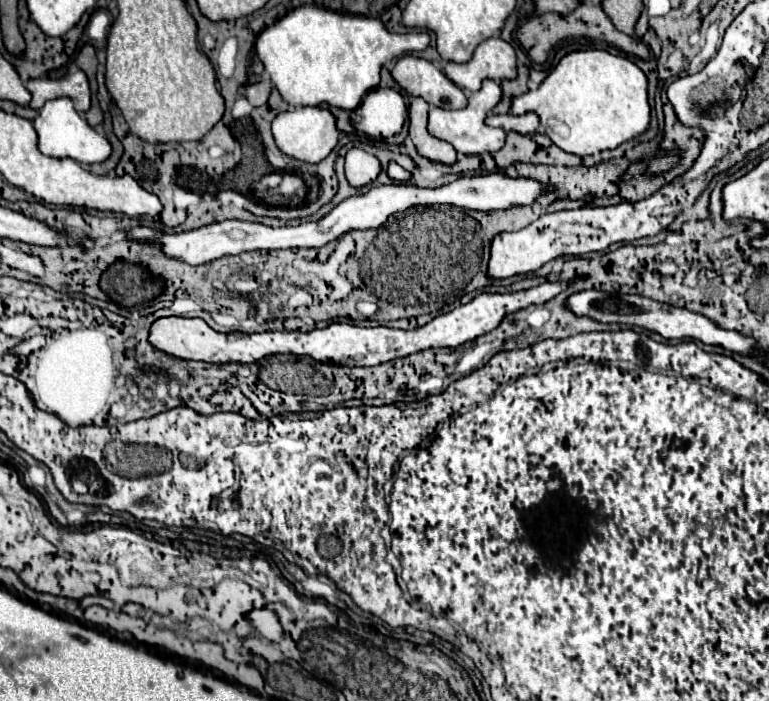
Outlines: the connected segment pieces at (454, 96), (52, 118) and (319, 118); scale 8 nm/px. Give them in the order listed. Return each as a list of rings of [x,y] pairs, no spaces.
[[[405,55],[395,63],[391,75],[407,95],[423,97],[429,105],[441,109],[463,109],[467,105],[465,93],[427,59]]]
[[[53,99],[53,101],[47,101],[45,107],[39,111],[39,117],[33,121],[35,125],[35,131],[39,135],[39,149],[41,153],[49,155],[49,157],[71,157],[75,159],[77,163],[85,163],[85,165],[91,165],[91,163],[101,163],[105,161],[109,155],[111,155],[111,145],[109,141],[99,135],[73,107],[73,101],[71,99]]]
[[[297,107],[293,111],[279,113],[273,119],[271,129],[273,129],[273,137],[277,141],[277,147],[285,155],[299,159],[299,161],[305,161],[305,163],[323,161],[339,141],[337,117],[329,109],[323,109],[323,107]]]

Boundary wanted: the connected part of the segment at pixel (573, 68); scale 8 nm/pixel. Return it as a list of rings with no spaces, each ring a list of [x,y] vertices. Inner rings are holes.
[[[571,51],[559,59],[535,91],[513,99],[513,115],[527,111],[539,115],[545,133],[567,153],[591,155],[603,149],[615,149],[623,141],[643,133],[649,125],[647,77],[635,63],[609,51]]]

